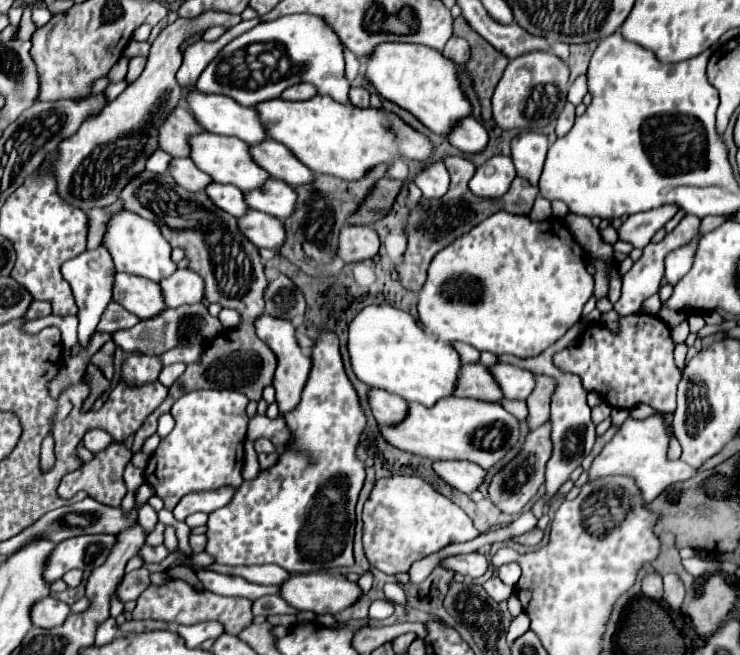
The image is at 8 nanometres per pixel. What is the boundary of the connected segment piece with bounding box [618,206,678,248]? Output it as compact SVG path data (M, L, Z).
M660 206L656 210L648 210L644 214L628 216L626 222L618 228L618 238L624 242L630 242L634 248L644 248L650 238L664 228L664 224L676 214L676 206Z

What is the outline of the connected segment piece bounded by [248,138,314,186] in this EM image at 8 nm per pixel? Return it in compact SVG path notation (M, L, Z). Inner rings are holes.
M270 138L252 144L248 148L252 160L264 168L272 178L284 180L290 186L300 186L300 184L308 184L312 182L312 172L284 146L280 146L280 142L272 142Z

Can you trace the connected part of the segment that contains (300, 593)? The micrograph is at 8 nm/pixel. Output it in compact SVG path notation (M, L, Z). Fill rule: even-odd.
M310 572L310 574L290 574L288 580L284 580L278 586L280 598L296 608L296 610L310 610L316 614L336 614L340 610L350 608L360 598L360 588L354 582L348 582L342 574L330 574L330 572Z

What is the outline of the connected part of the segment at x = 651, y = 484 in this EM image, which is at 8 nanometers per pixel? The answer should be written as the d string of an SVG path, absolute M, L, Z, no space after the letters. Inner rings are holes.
M652 414L644 420L628 418L614 438L602 448L588 470L588 482L596 482L604 476L630 476L634 478L642 500L652 502L662 490L666 480L666 450L670 444L670 414Z

